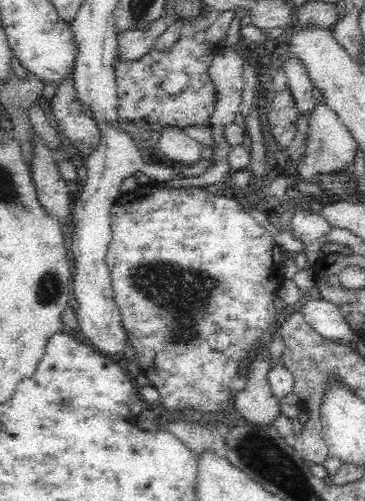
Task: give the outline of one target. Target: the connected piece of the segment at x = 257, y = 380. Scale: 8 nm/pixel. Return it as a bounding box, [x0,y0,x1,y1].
[236,349,282,426]

